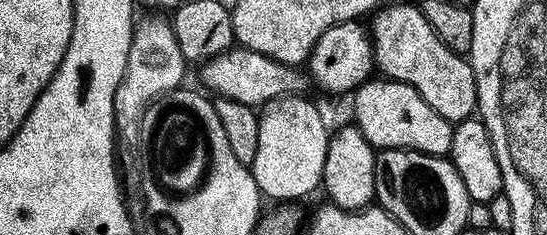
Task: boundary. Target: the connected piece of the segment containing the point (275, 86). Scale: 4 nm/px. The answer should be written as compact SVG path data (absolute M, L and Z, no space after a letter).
M232 46L226 52L217 54L206 61L202 68L202 87L208 93L216 92L216 97L252 106L262 106L288 94L303 94L309 88L308 77L304 73L302 76L298 67L278 64L265 54L257 54L242 46Z

